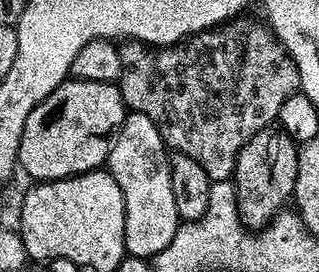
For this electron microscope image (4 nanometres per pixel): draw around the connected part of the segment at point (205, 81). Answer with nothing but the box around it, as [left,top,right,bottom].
[118,17,300,181]

